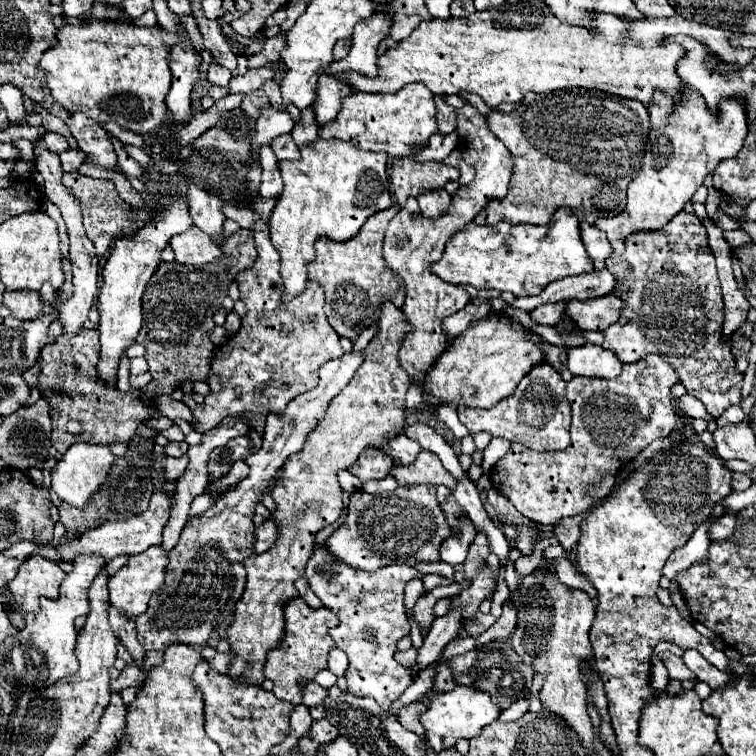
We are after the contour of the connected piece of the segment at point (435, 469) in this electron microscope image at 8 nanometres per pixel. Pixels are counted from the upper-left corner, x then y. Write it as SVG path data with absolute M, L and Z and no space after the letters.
M420 451L420 455L410 465L392 465L388 475L392 475L400 487L446 485L450 491L454 491L458 483L432 451Z

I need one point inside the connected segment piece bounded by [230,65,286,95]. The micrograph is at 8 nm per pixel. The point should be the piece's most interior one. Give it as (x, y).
(254, 78)

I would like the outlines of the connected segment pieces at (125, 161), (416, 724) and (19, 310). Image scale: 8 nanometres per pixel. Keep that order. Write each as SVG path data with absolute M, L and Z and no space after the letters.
M110 137L112 139L112 143L114 143L114 149L116 149L116 155L118 155L118 163L120 163L120 167L126 171L126 175L132 175L132 177L142 177L144 175L144 169L132 159L132 157L128 157L126 155L126 151L122 149L122 143L118 141L118 139L114 139L114 137Z
M410 703L406 707L402 707L398 713L396 713L396 719L400 721L400 725L404 725L408 731L416 733L422 741L426 741L426 729L420 725L420 713L426 709L424 703Z
M22 289L22 291L6 291L4 305L12 311L18 319L34 319L40 313L50 313L50 307L42 303L38 291Z

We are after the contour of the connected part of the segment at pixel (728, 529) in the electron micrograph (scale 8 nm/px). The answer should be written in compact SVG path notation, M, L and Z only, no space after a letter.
M722 515L716 517L708 529L708 537L710 541L720 541L720 539L728 539L734 531L736 525L736 515Z

